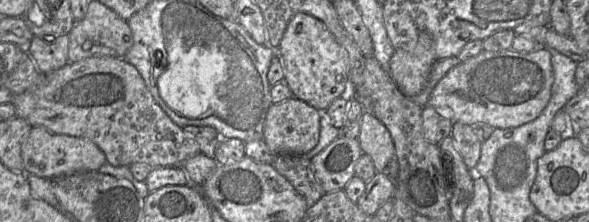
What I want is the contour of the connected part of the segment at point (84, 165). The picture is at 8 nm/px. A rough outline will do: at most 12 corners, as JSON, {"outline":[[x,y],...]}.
{"outline":[[32,126],[25,173],[53,179],[97,171],[106,156],[91,140]]}

